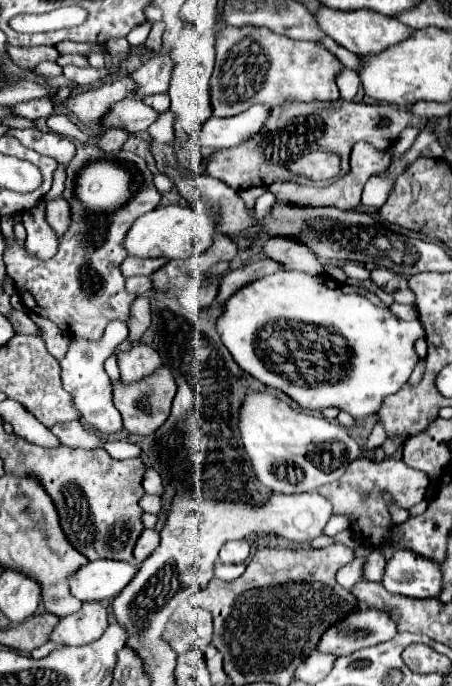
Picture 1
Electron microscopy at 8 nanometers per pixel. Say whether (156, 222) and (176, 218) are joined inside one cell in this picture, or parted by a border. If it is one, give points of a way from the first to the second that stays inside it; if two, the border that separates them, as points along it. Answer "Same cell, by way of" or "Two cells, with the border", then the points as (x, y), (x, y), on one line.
Same cell, by way of (166, 222)

